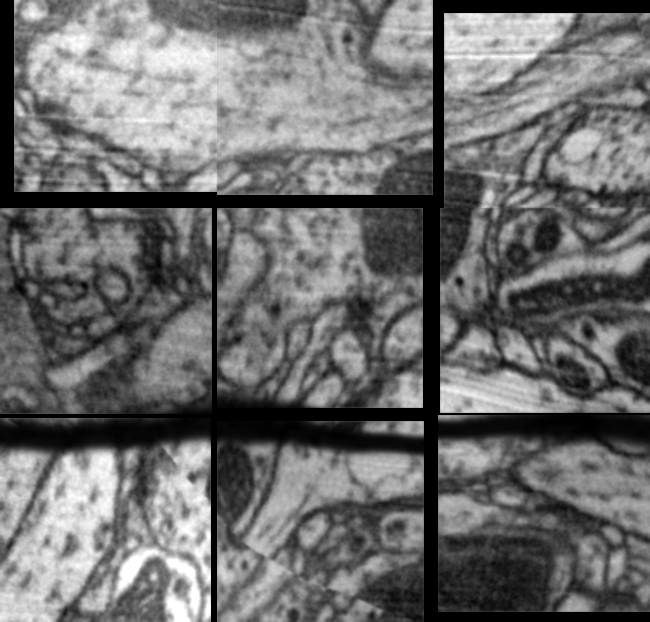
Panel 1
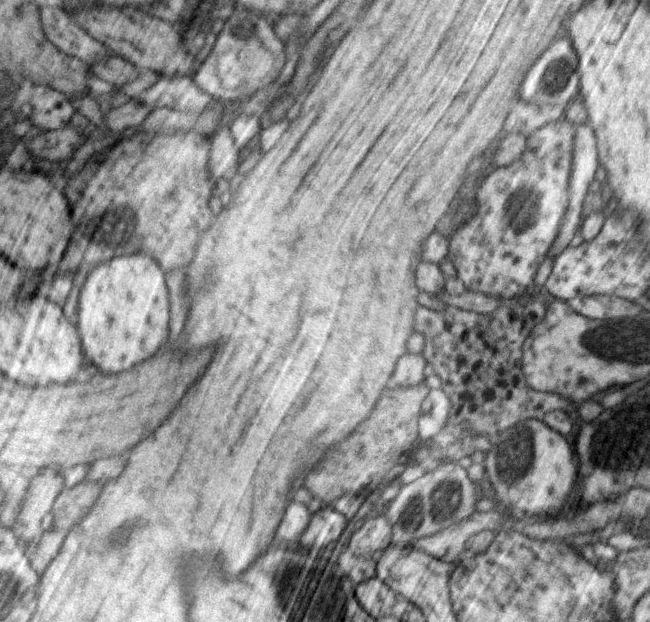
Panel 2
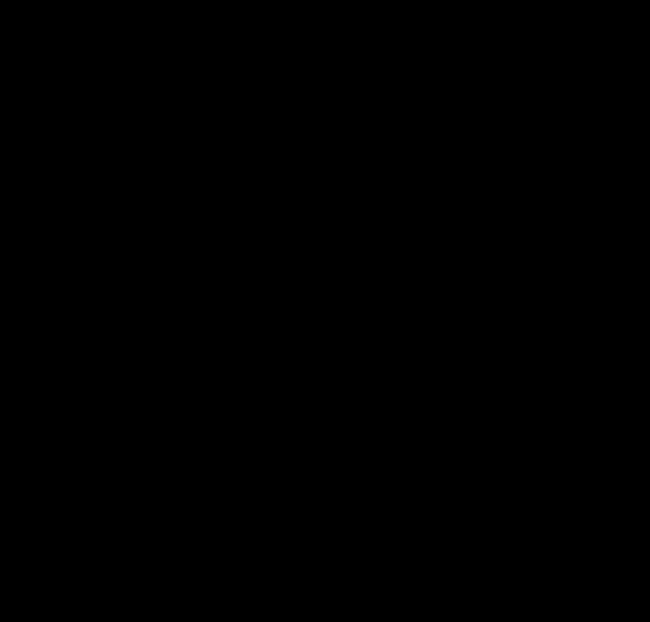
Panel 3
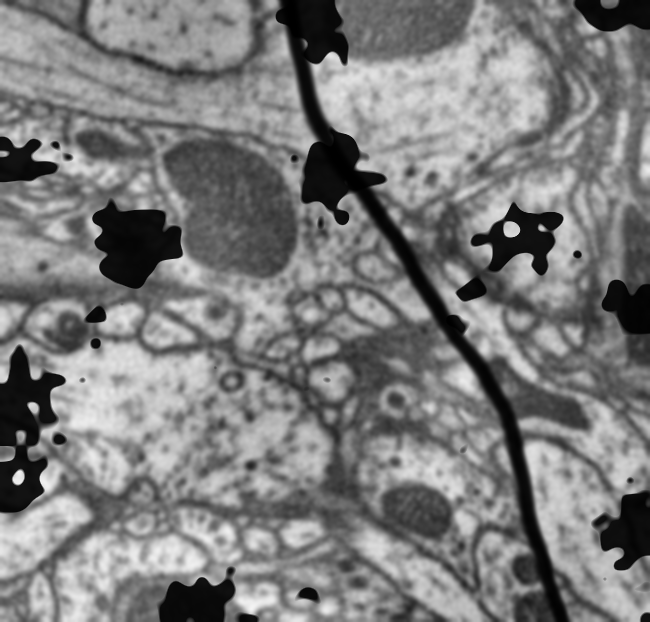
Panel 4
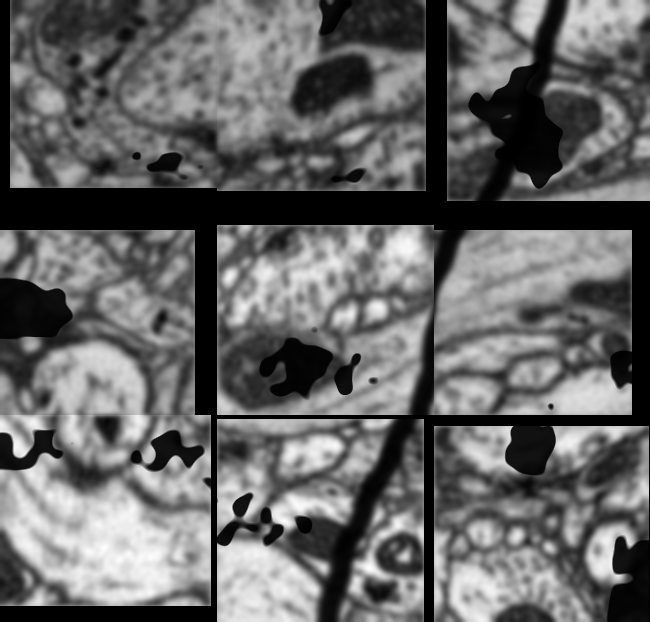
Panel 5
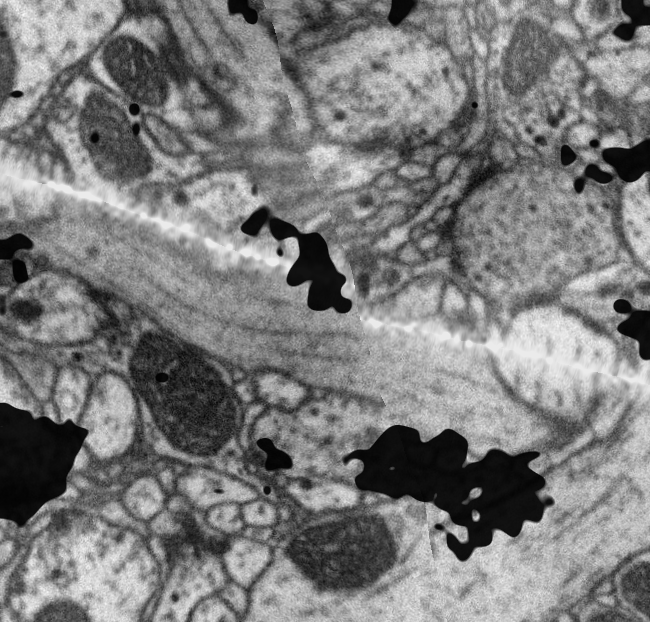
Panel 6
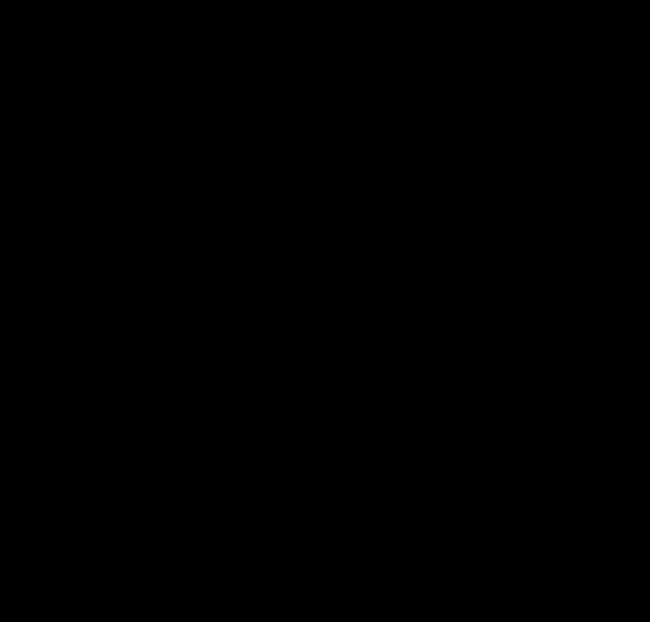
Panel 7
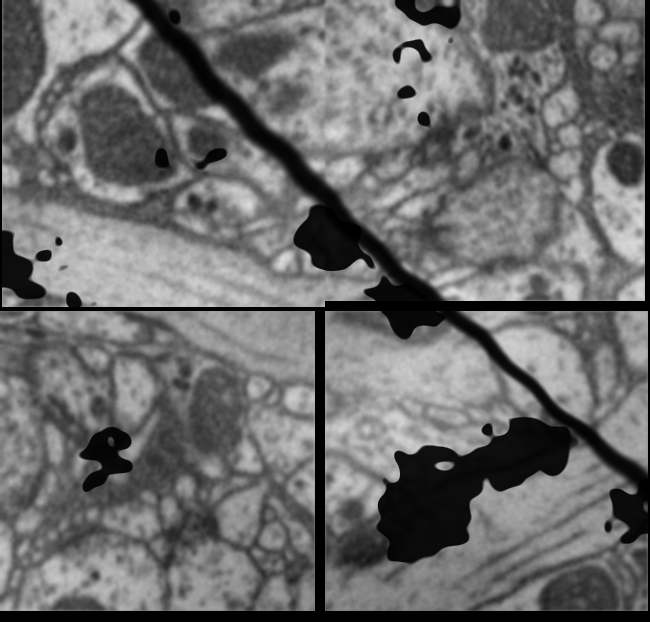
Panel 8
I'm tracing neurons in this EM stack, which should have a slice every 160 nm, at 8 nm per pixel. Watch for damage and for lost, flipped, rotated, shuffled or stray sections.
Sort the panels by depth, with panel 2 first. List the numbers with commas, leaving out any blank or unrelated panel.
2, 6, 8, 5, 4, 1

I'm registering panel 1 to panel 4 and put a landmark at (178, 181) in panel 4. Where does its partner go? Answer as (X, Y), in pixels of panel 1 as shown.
(482, 198)

